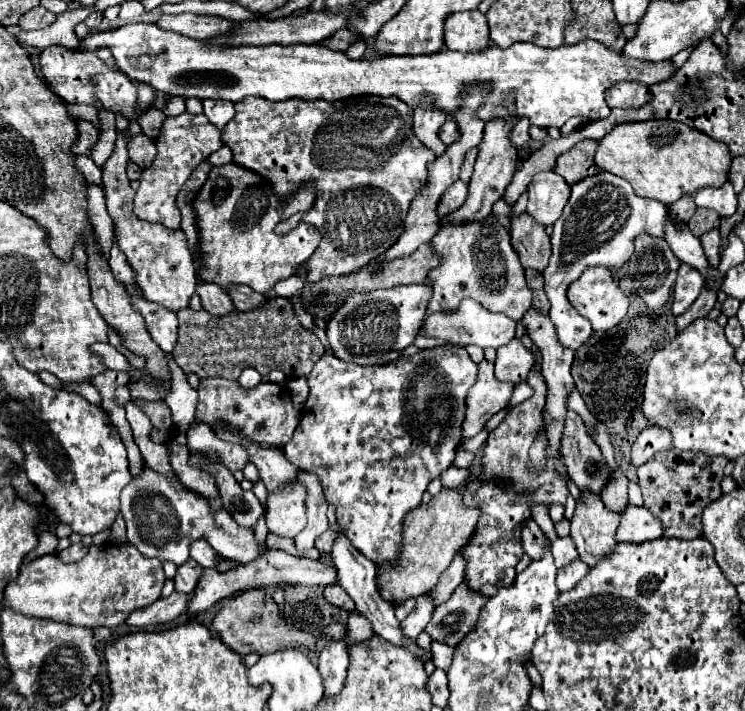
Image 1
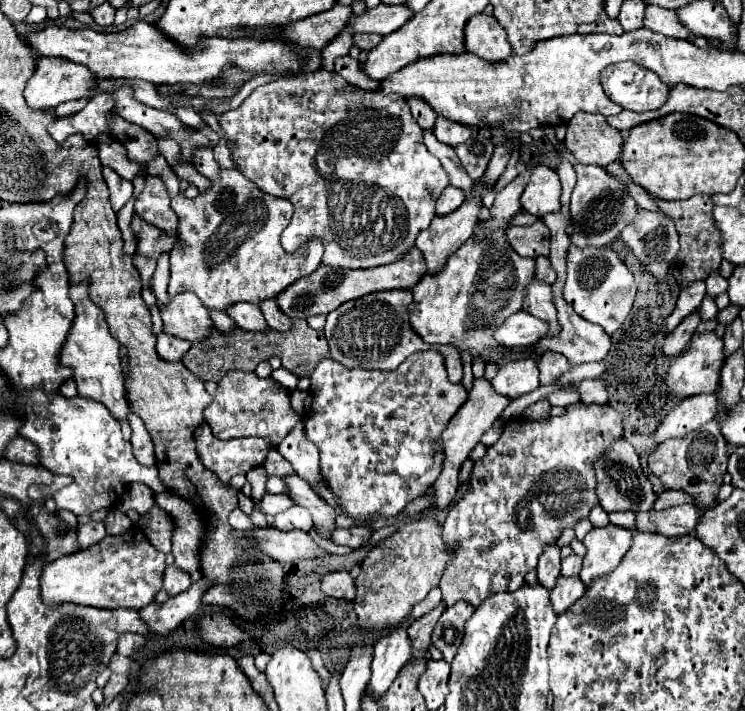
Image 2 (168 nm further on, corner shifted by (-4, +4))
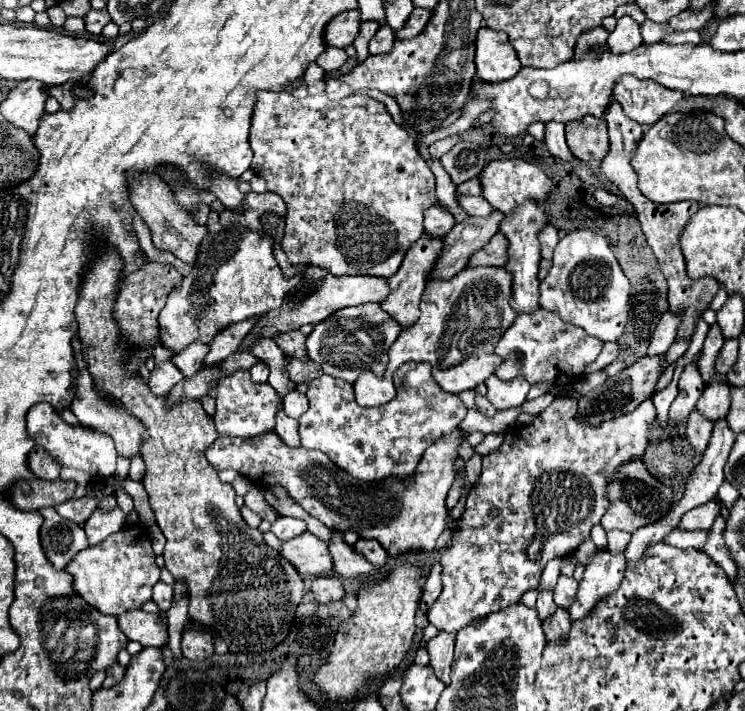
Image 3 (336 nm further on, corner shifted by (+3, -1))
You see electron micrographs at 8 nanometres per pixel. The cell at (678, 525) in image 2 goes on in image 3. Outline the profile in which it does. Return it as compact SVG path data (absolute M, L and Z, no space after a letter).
M715 502L697 506L689 512L685 512L685 516L681 518L681 524L677 526L679 530L697 530L697 528L711 528L715 516L719 514L719 506Z

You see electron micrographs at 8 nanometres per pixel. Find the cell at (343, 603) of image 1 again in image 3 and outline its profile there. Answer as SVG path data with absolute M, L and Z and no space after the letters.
M319 576L313 580L311 592L315 596L315 600L319 604L329 604L329 602L337 602L343 598L345 590L339 578L329 578L329 576Z

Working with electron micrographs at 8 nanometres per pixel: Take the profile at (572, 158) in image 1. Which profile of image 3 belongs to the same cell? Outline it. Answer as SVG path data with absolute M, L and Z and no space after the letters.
M583 116L567 124L567 146L583 162L601 162L609 154L607 124L595 116Z

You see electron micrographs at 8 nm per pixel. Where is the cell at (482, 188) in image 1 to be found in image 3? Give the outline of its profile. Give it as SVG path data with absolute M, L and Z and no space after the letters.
M423 234L417 242L411 244L409 252L405 254L405 260L401 264L401 268L397 270L397 274L393 274L389 278L389 286L391 286L391 294L385 298L385 302L381 302L381 306L397 320L405 326L413 324L413 320L419 316L419 302L421 302L421 296L425 292L425 286L429 282L429 276L435 268L435 262L441 254L441 250L445 248L445 242L441 242L443 238L441 236L429 236L429 234Z

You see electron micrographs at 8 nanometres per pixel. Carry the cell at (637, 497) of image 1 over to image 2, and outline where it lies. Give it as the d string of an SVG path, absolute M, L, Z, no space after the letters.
M667 490L658 494L654 509L662 510L684 503L692 503L692 498L688 494L677 490Z

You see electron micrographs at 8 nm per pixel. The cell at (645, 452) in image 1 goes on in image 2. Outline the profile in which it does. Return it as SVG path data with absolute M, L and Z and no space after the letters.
M698 395L692 399L680 401L658 425L654 439L662 443L670 437L684 437L696 429L700 429L706 421L716 417L716 399L712 395Z

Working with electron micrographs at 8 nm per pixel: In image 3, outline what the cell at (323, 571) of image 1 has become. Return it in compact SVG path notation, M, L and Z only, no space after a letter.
M145 610L123 612L119 616L119 628L121 632L125 632L129 640L141 642L143 646L161 648L169 640L167 622L161 620L161 612L157 614L149 614Z

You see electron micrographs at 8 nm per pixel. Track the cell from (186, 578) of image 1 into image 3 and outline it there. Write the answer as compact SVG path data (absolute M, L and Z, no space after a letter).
M159 580L159 582L153 586L153 600L157 602L157 606L159 606L163 612L167 612L169 606L171 606L171 600L173 600L173 588L171 588L169 584L165 584L165 582Z

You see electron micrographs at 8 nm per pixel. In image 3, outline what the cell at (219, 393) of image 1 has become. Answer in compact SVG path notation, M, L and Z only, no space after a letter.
M237 370L235 374L223 378L217 384L217 408L213 414L215 430L219 436L259 436L265 432L273 432L275 416L281 410L283 402L277 390L271 384L255 384L249 378L249 370Z

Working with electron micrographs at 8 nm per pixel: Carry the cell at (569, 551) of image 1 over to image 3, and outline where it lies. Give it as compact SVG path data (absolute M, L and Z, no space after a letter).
M561 574L557 580L557 586L555 586L555 604L561 608L569 608L575 592L577 592L577 580Z

